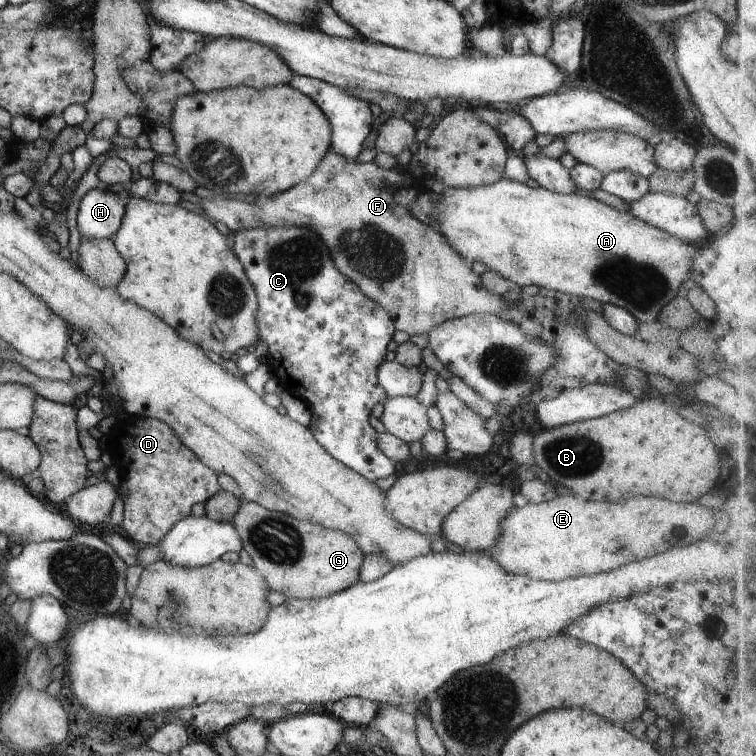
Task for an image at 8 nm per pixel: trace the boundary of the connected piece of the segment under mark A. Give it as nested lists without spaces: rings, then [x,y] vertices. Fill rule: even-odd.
[[[502,177],[494,184],[472,187],[471,189],[462,187],[438,187],[438,194],[440,195],[439,210],[437,211],[437,221],[439,224],[439,233],[442,233],[446,240],[458,251],[458,254],[465,258],[465,261],[472,265],[473,262],[483,262],[488,271],[494,271],[501,274],[504,278],[510,279],[515,287],[534,284],[541,289],[550,289],[558,292],[563,292],[577,297],[592,298],[598,300],[603,305],[613,304],[614,306],[626,309],[636,320],[640,322],[654,322],[661,310],[674,297],[678,296],[678,292],[682,282],[686,282],[691,278],[691,271],[693,270],[693,260],[701,253],[702,248],[699,242],[687,241],[680,237],[674,236],[661,228],[656,228],[639,218],[636,218],[630,211],[620,211],[606,203],[591,198],[580,190],[576,193],[561,195],[560,193],[550,192],[542,187],[530,188],[524,183],[518,181],[511,181]]]

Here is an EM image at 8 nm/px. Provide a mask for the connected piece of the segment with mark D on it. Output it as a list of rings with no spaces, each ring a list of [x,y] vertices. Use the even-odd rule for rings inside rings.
[[[154,417],[132,418],[117,422],[106,434],[108,452],[114,457],[114,465],[128,484],[130,496],[124,502],[124,520],[118,527],[119,532],[131,538],[141,548],[158,545],[160,539],[183,518],[192,512],[197,502],[206,502],[222,488],[218,485],[218,473],[206,466],[174,432],[174,429],[160,419]]]

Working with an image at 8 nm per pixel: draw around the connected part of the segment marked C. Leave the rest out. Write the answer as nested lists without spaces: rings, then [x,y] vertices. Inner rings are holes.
[[[273,226],[260,227],[235,232],[234,240],[233,251],[237,259],[243,264],[246,278],[254,287],[257,296],[255,319],[258,327],[258,342],[262,340],[268,346],[265,360],[276,369],[276,377],[281,386],[286,388],[292,396],[302,399],[309,404],[312,416],[308,427],[315,436],[316,442],[330,456],[333,456],[336,460],[339,460],[342,464],[354,470],[355,473],[361,474],[368,480],[375,481],[386,478],[392,473],[395,474],[395,464],[378,448],[377,432],[370,425],[372,408],[376,404],[382,404],[388,400],[386,391],[378,382],[377,374],[378,367],[382,364],[386,352],[388,352],[386,346],[392,340],[392,335],[395,331],[395,326],[391,321],[390,315],[377,302],[371,301],[365,294],[362,294],[362,291],[334,266],[328,247],[312,229],[304,229],[303,227],[290,227],[289,229]]]

